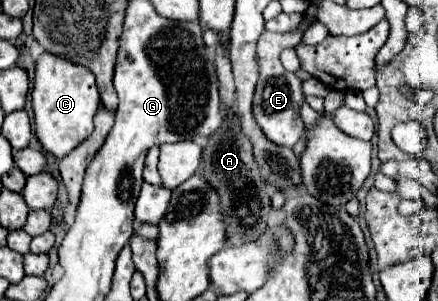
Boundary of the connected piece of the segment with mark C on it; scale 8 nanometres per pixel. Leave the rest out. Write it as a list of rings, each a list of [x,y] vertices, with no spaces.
[[[43,52],[39,56],[33,84],[33,112],[37,138],[47,152],[63,158],[69,154],[69,150],[73,150],[73,146],[79,146],[93,132],[93,116],[99,108],[99,102],[101,100],[93,72],[51,52]]]

